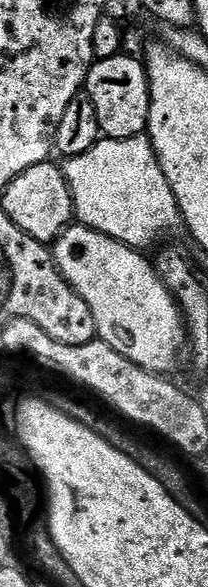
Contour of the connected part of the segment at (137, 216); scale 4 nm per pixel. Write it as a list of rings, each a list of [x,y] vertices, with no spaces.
[[[146,135],[124,140],[100,139],[93,150],[70,157],[62,169],[71,187],[78,223],[130,248],[154,249],[166,232],[183,224],[177,198]]]

